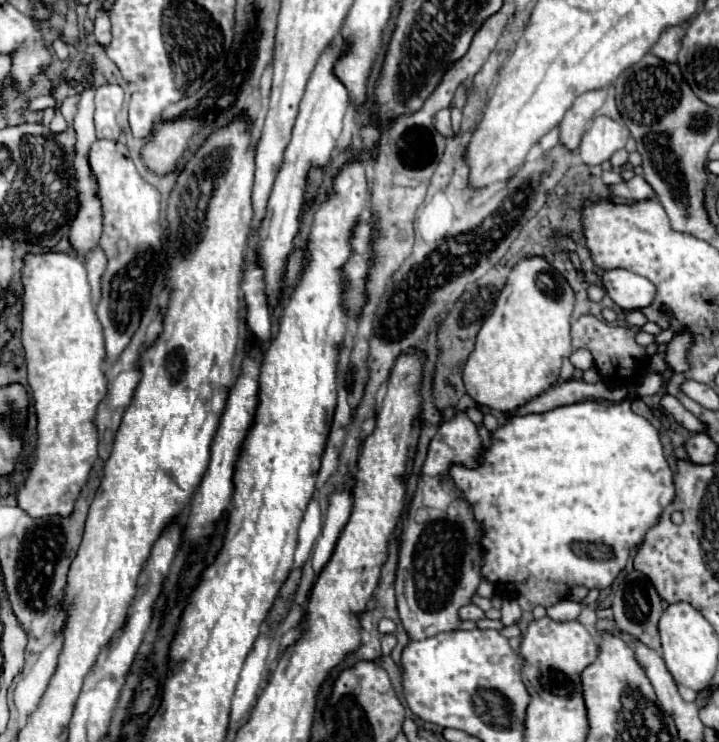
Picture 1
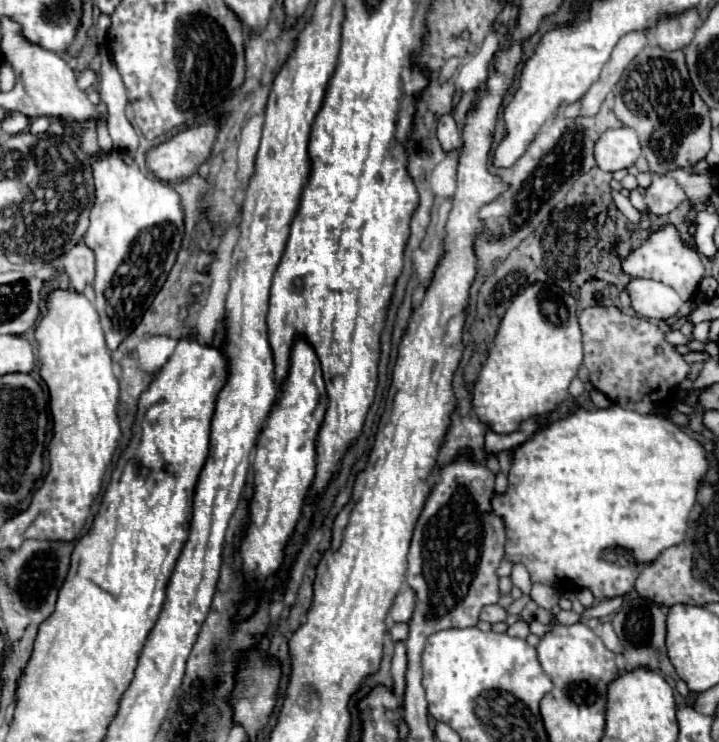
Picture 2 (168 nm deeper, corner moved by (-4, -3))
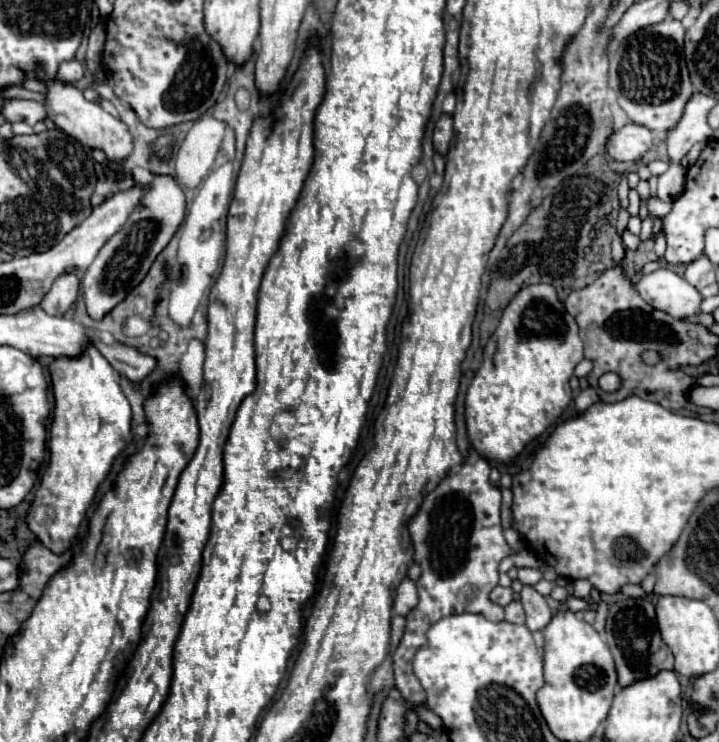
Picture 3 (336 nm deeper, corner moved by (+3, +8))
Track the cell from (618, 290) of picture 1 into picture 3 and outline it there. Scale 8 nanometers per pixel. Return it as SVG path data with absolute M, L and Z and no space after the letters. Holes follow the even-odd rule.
M657 269L637 281L637 291L653 309L675 319L691 319L701 311L701 293L671 269Z

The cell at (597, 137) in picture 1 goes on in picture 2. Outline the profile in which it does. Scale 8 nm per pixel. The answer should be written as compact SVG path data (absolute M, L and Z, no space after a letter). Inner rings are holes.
M610 128L594 146L596 166L606 172L630 168L640 156L640 142L632 128Z

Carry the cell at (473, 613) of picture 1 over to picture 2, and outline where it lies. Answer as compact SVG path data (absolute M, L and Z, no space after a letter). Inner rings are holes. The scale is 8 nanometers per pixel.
M492 604L492 606L482 608L482 612L480 612L480 620L490 622L490 624L504 622L504 620L506 620L506 612L504 612L504 608L500 608L498 604Z

